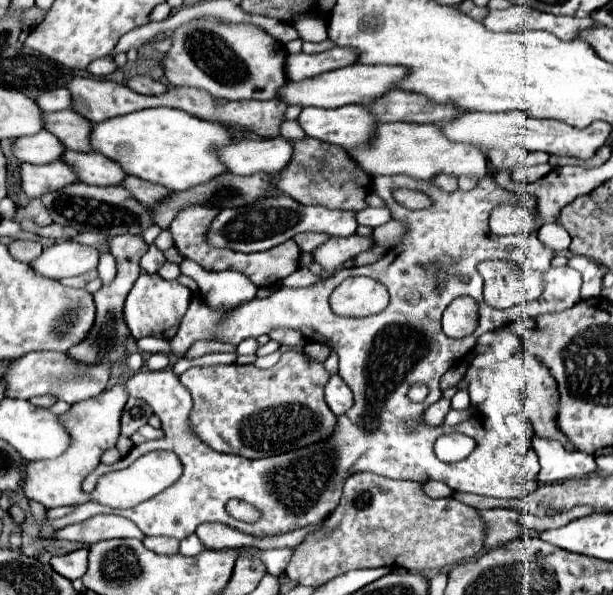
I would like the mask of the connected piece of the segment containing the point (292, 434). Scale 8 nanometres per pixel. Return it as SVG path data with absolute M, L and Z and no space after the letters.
M289 350L281 356L281 360L267 370L261 370L253 364L215 364L189 368L181 376L181 382L193 394L193 412L191 426L199 434L199 438L209 444L213 450L239 454L243 458L267 458L273 454L283 454L293 448L303 448L321 440L327 440L337 424L337 416L327 408L323 400L323 384L329 380L321 362L307 360L303 352Z

